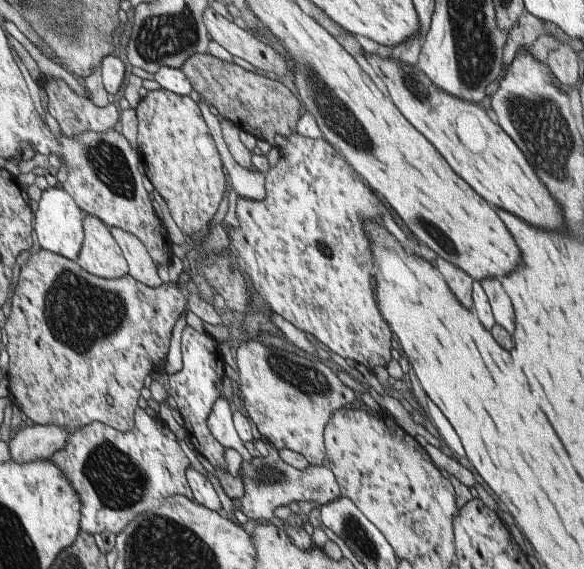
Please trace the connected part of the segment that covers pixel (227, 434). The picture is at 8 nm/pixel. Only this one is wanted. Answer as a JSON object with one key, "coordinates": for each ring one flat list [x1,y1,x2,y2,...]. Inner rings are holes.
{"coordinates":[[223,395,215,402,213,411,209,416,208,427,213,436,222,443,225,448,232,448,241,453,244,462,249,462,253,455,247,451,245,443,235,427,234,413,229,405,229,399]]}

